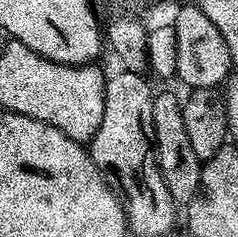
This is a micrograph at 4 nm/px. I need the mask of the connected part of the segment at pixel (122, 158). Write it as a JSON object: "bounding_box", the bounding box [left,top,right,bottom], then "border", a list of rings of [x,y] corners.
{"bounding_box":[96,69,163,191],"border":[[[116,69],[113,75],[109,74],[104,80],[104,108],[102,109],[102,125],[98,125],[98,133],[102,133],[104,129],[112,135],[106,135],[106,141],[114,141],[114,149],[108,147],[104,153],[98,151],[100,155],[116,155],[114,161],[116,163],[96,163],[102,165],[102,169],[106,169],[106,173],[110,171],[112,176],[112,165],[118,171],[122,186],[128,183],[136,183],[138,190],[146,191],[146,187],[154,187],[159,189],[163,185],[162,173],[158,169],[158,161],[156,160],[156,142],[154,141],[154,109],[152,108],[152,96],[154,87],[144,80],[145,76],[138,71],[125,71]]]}

